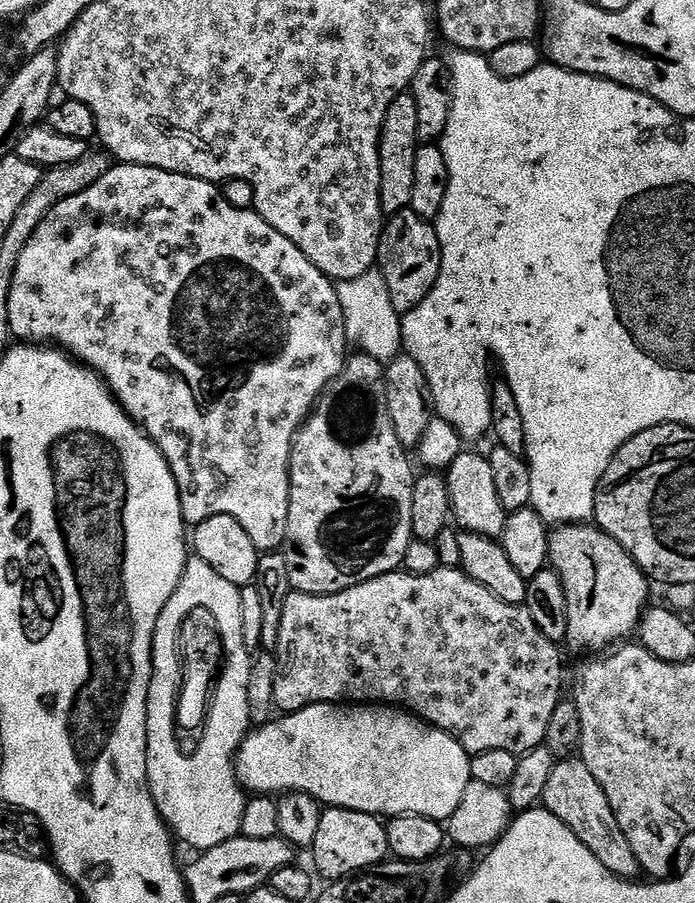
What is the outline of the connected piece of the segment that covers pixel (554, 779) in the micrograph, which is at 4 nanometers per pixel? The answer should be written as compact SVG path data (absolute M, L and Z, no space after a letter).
M557 760L542 804L550 814L554 814L554 818L566 822L566 826L574 830L582 846L586 846L586 850L590 850L590 854L594 854L594 858L598 858L598 862L606 866L606 870L610 870L615 876L621 876L623 880L636 880L641 875L638 858L634 858L634 850L630 842L626 842L626 834L622 834L618 818L614 818L614 810L610 810L610 802L606 794L602 794L602 786L598 786L594 774L586 770L583 760Z

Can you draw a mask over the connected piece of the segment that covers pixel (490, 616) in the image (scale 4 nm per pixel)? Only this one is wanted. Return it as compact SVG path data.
M441 566L430 574L415 576L403 570L387 572L381 576L370 578L358 586L350 586L338 594L311 596L295 590L288 593L286 606L282 610L282 626L278 630L278 646L274 649L276 658L276 677L274 678L274 702L281 713L297 712L309 708L311 704L387 704L405 709L414 716L419 716L427 724L450 734L467 750L469 757L482 754L486 750L506 750L513 752L517 758L524 753L541 747L546 738L546 730L550 726L550 718L554 714L554 706L562 698L560 692L564 688L564 660L560 657L561 645L556 644L538 626L534 626L534 618L530 618L530 610L523 604L502 602L486 586L474 582L460 568Z

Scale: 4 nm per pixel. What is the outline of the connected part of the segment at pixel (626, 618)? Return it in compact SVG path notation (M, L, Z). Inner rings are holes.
M588 522L553 527L548 537L548 562L558 574L558 578L562 578L562 586L566 590L569 645L604 650L627 641L631 637L628 635L631 632L633 635L639 629L640 620L650 604L648 601L650 581L644 575L644 571L636 565L634 558L630 558L630 554L622 550L622 546L618 546L618 542L614 542L614 538L610 538L601 528Z

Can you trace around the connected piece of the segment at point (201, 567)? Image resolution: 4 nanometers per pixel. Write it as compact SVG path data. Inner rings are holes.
M192 558L184 568L182 578L178 582L178 590L166 602L165 609L158 616L158 626L154 628L154 642L152 643L152 677L148 687L148 701L146 702L146 774L150 794L154 798L156 808L160 811L160 817L174 833L175 839L181 845L189 844L196 848L197 853L210 850L214 846L222 846L222 842L230 842L230 838L240 835L242 826L242 814L246 810L248 800L245 789L236 778L236 753L240 750L240 744L250 731L252 719L250 718L250 670L252 669L253 653L242 639L242 598L240 589L234 586L234 582L226 582L207 562ZM197 604L213 609L219 617L223 632L226 634L227 643L230 645L230 670L224 675L222 687L222 702L214 713L211 723L202 733L204 741L200 749L193 756L187 756L180 749L176 741L176 725L178 719L175 716L173 705L175 689L175 665L176 665L176 639L179 634L180 620Z

